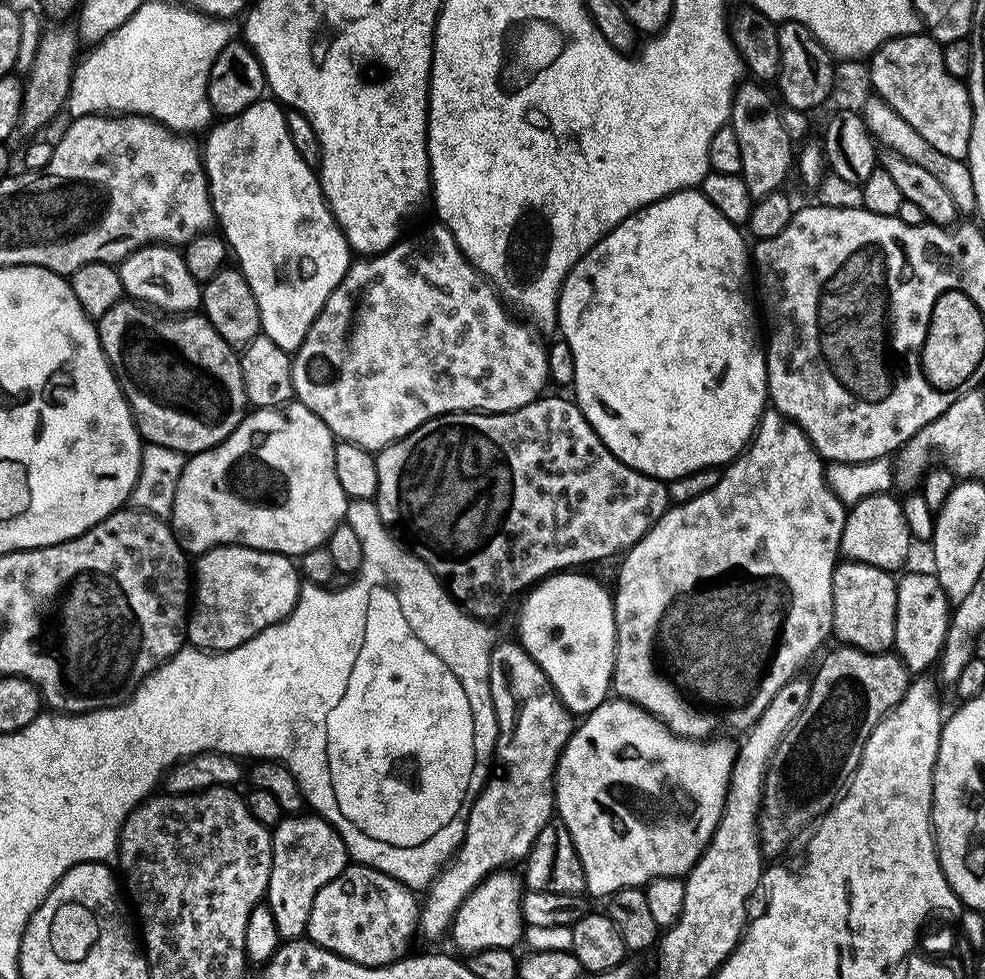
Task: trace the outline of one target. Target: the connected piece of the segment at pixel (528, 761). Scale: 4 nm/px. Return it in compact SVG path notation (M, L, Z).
M515 639L504 640L495 643L492 648L490 656L490 670L488 671L488 685L490 686L491 702L495 710L496 718L496 746L494 749L494 763L490 768L490 775L483 788L476 793L476 800L472 803L472 809L468 815L468 821L464 827L464 838L460 842L460 847L455 853L454 858L449 859L447 865L440 869L435 880L428 885L426 889L426 895L428 897L422 900L422 903L418 908L418 928L419 931L424 931L428 936L440 936L449 931L452 926L452 918L455 916L456 911L459 910L461 902L471 894L478 885L483 883L488 876L495 872L507 869L508 864L512 864L515 860L523 861L527 857L529 850L532 849L532 844L538 838L538 834L550 823L554 816L554 777L556 775L556 764L560 760L560 752L564 748L564 743L568 741L569 736L572 735L572 729L574 727L573 713L569 712L561 703L559 696L556 695L556 691L552 688L552 683L548 681L548 675L538 666L538 662L534 662L530 658L530 654L524 650L521 644Z

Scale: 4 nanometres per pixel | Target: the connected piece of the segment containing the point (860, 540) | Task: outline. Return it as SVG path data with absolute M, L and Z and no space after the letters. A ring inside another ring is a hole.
M891 493L870 495L851 505L845 513L840 552L843 557L860 560L891 572L903 569L904 562L910 554L912 546L911 532L906 525L906 518L901 501Z

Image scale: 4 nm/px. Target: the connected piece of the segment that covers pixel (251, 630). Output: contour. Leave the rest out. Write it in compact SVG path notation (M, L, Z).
M221 546L199 553L194 564L194 603L188 617L186 640L191 647L228 652L262 630L284 620L302 591L298 568L287 556L239 546Z

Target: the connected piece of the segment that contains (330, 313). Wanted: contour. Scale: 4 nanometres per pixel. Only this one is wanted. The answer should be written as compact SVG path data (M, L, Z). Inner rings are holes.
M439 222L433 224L432 232L412 236L409 240L401 238L387 252L357 259L360 260L357 264L356 261L349 263L348 273L324 303L324 309L310 326L306 338L300 341L300 347L295 349L292 356L292 391L295 399L305 404L332 431L337 441L379 450L418 430L418 426L427 420L445 416L447 412L513 412L541 399L544 384L549 383L547 347L536 341L535 334L526 325L508 316L507 310L500 305L501 297L497 289L465 258L464 251L457 246L450 230Z

